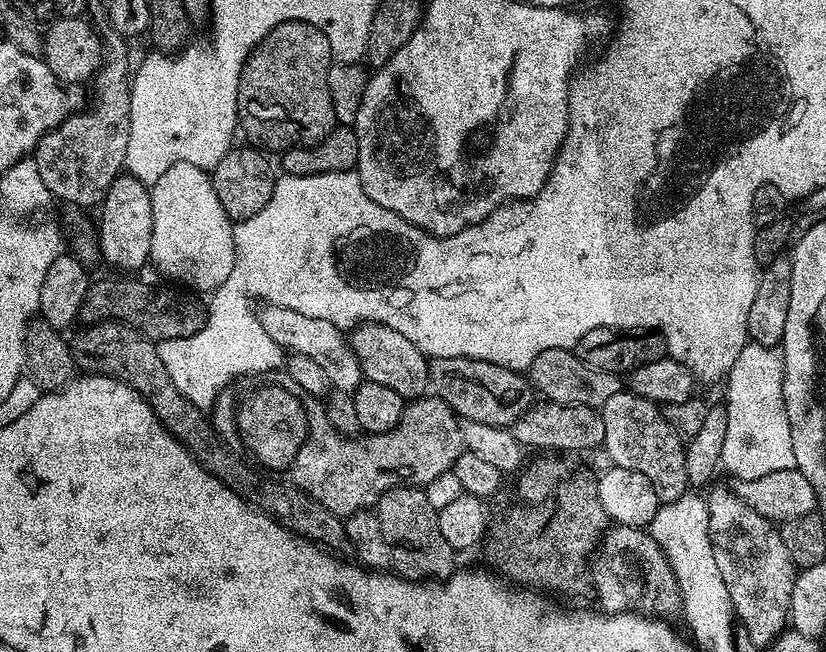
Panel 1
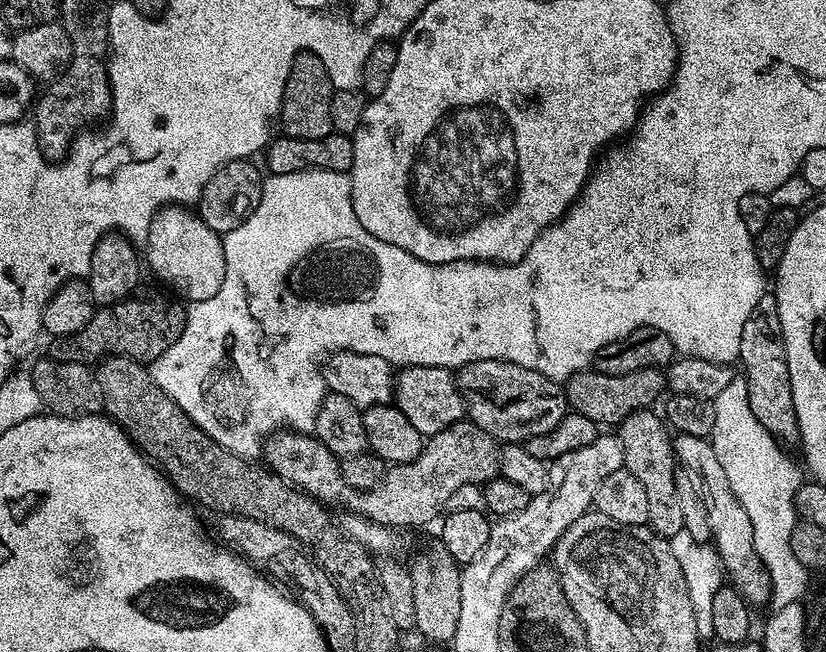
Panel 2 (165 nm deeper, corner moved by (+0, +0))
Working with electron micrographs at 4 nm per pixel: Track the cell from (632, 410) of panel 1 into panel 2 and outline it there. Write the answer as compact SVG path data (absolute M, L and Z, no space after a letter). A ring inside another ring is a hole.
M645 410L632 412L618 425L618 435L622 442L622 458L624 468L638 482L642 482L642 490L646 490L646 503L648 506L647 526L657 536L672 537L684 531L679 496L676 493L678 461L673 453L673 437L670 429L655 411Z

